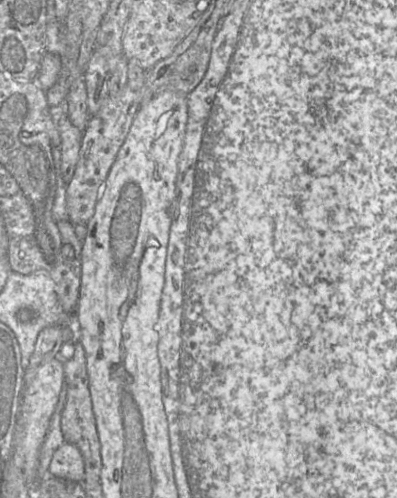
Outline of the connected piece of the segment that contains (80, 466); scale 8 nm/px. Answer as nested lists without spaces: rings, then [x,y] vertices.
[[[64,442],[51,459],[49,474],[61,479],[83,482],[84,460],[79,448],[74,444]]]

